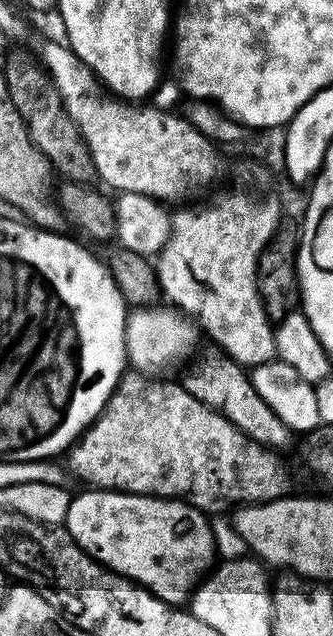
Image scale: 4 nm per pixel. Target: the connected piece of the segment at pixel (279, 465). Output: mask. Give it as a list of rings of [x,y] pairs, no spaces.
[[[140,372],[122,374],[120,384],[114,388],[101,415],[69,447],[68,473],[82,478],[89,488],[180,500],[209,516],[220,515],[224,506],[237,508],[242,504],[273,502],[292,491],[289,489],[293,486],[293,478],[278,451],[269,450],[248,438],[223,415],[195,400],[180,381],[165,380],[161,376],[146,376]]]

